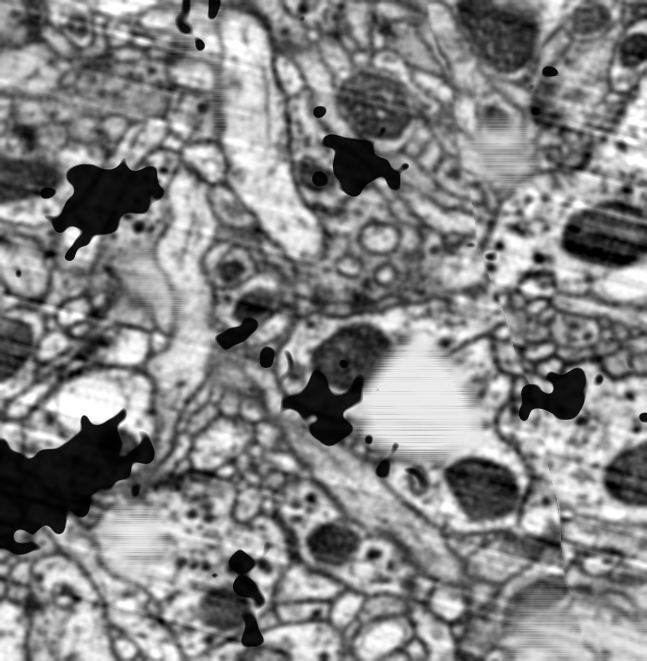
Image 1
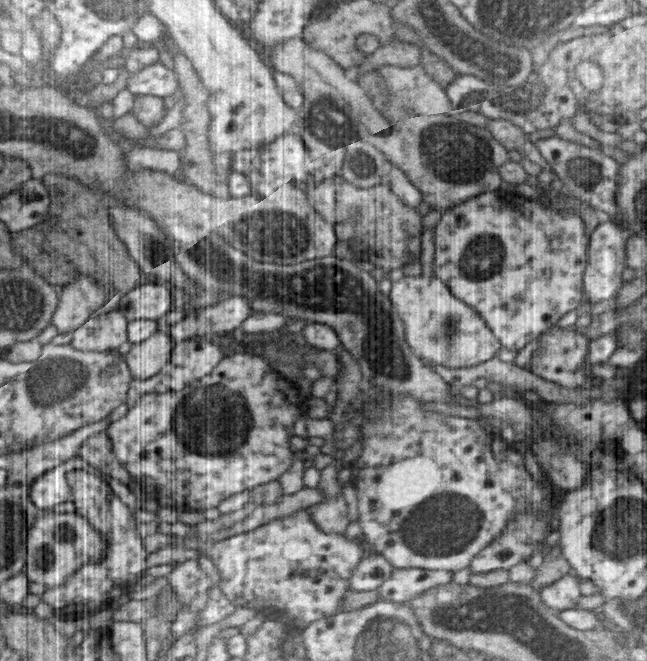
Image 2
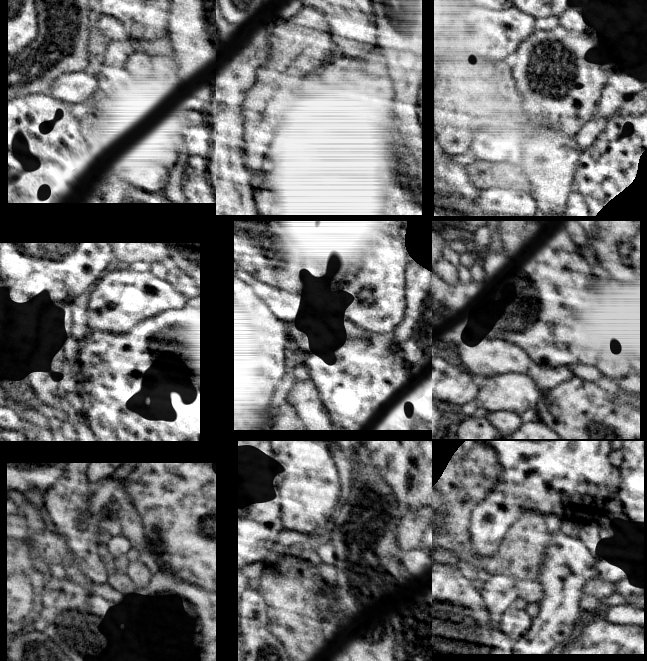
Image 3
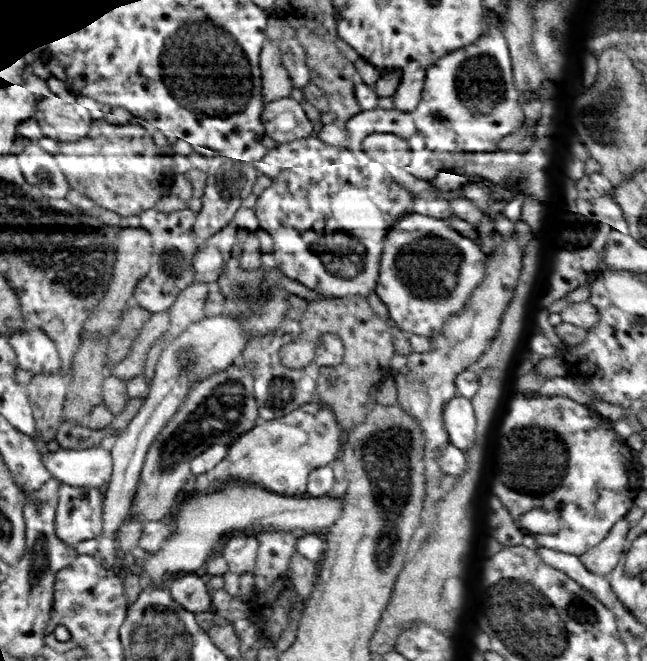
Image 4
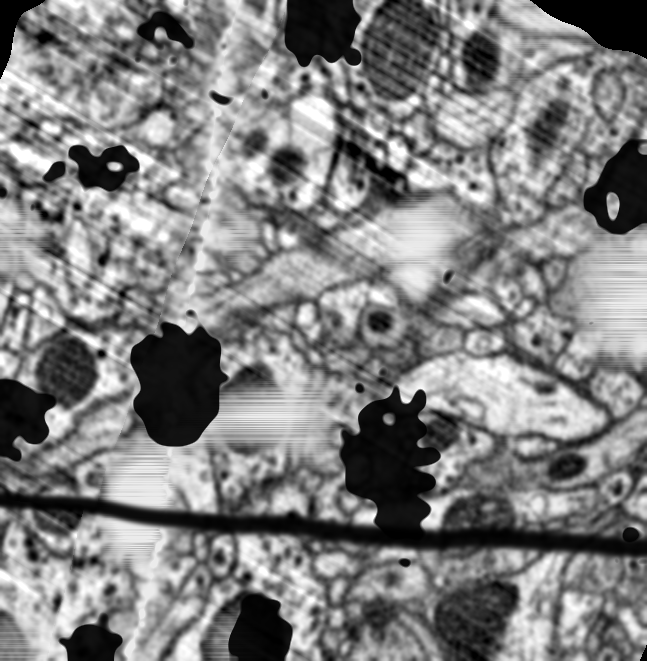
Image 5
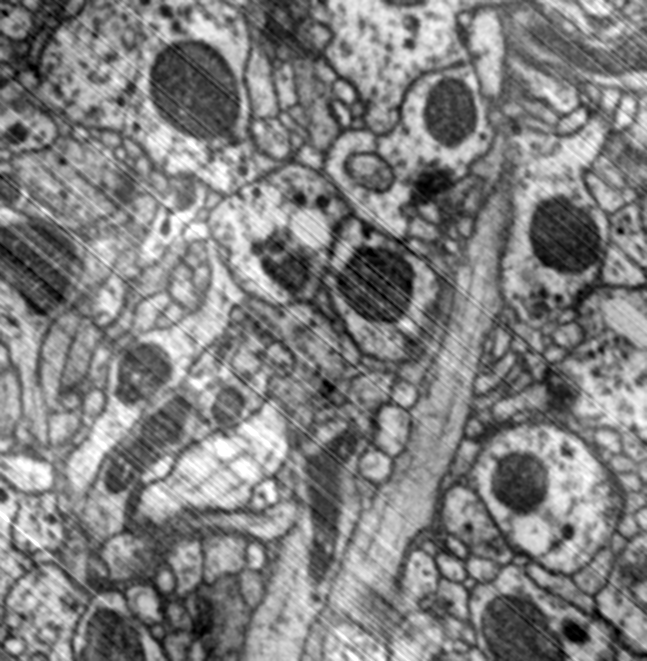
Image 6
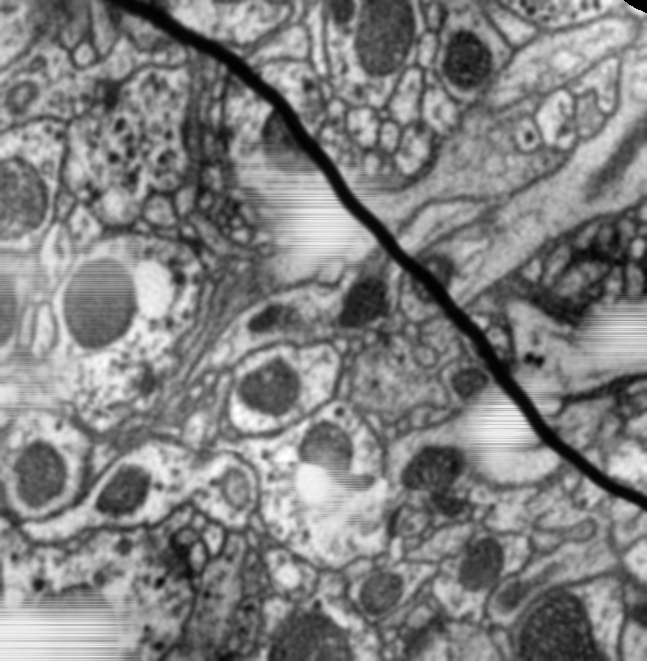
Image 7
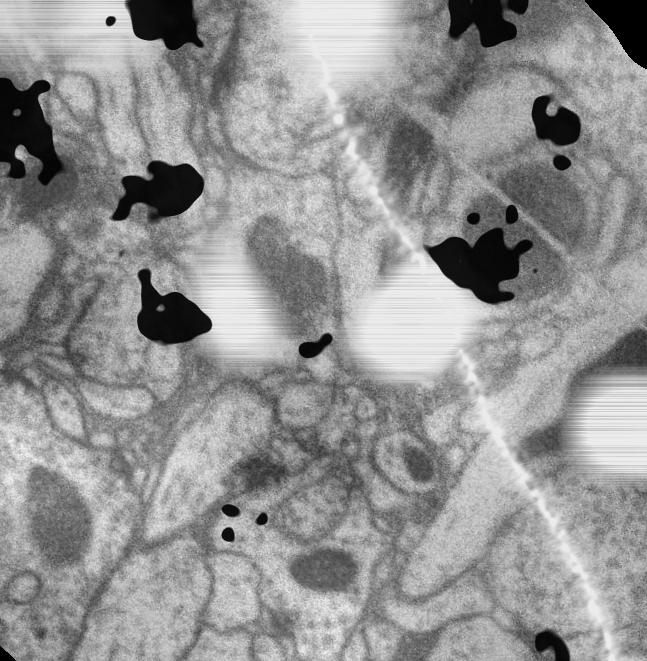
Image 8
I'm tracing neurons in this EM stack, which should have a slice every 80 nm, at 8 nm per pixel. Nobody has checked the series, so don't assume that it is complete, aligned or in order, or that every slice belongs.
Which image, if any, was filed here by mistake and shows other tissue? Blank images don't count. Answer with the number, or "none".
8

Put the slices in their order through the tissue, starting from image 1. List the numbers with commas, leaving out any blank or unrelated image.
1, 5, 6, 4, 7, 2, 3

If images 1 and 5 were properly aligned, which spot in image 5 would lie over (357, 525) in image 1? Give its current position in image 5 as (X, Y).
(76, 401)

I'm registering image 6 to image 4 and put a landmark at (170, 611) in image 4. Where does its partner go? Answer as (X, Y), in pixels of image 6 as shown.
(122, 622)

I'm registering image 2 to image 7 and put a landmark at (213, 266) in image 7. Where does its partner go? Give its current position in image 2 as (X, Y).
(365, 441)

